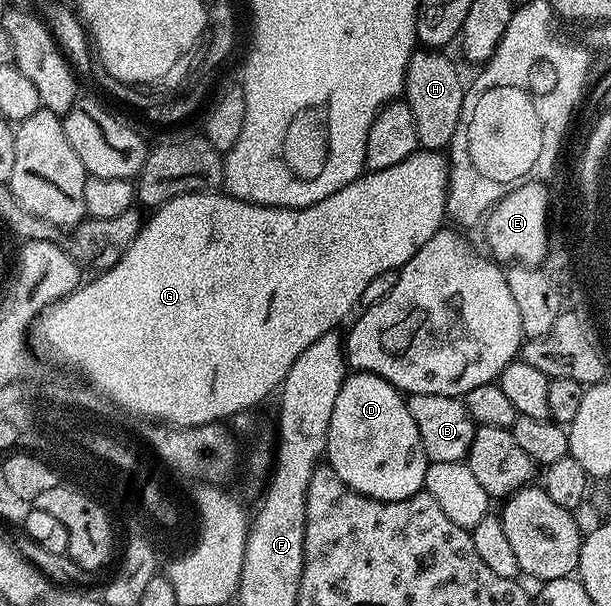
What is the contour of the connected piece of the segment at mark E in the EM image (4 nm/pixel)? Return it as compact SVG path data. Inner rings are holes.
M530 179L499 197L485 214L486 245L489 256L499 263L517 263L538 267L542 238L547 234L552 193L541 180Z

